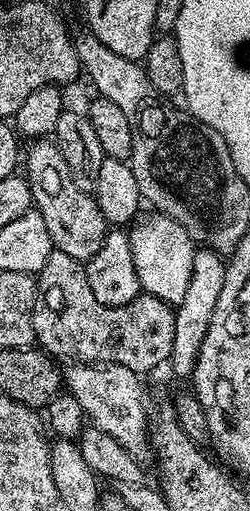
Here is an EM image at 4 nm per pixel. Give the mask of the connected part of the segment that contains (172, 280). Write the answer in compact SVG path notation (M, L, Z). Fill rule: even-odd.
M156 210L141 212L128 231L132 246L133 265L136 266L137 280L147 295L164 300L176 307L182 303L185 290L191 280L192 264L198 245L179 222Z

